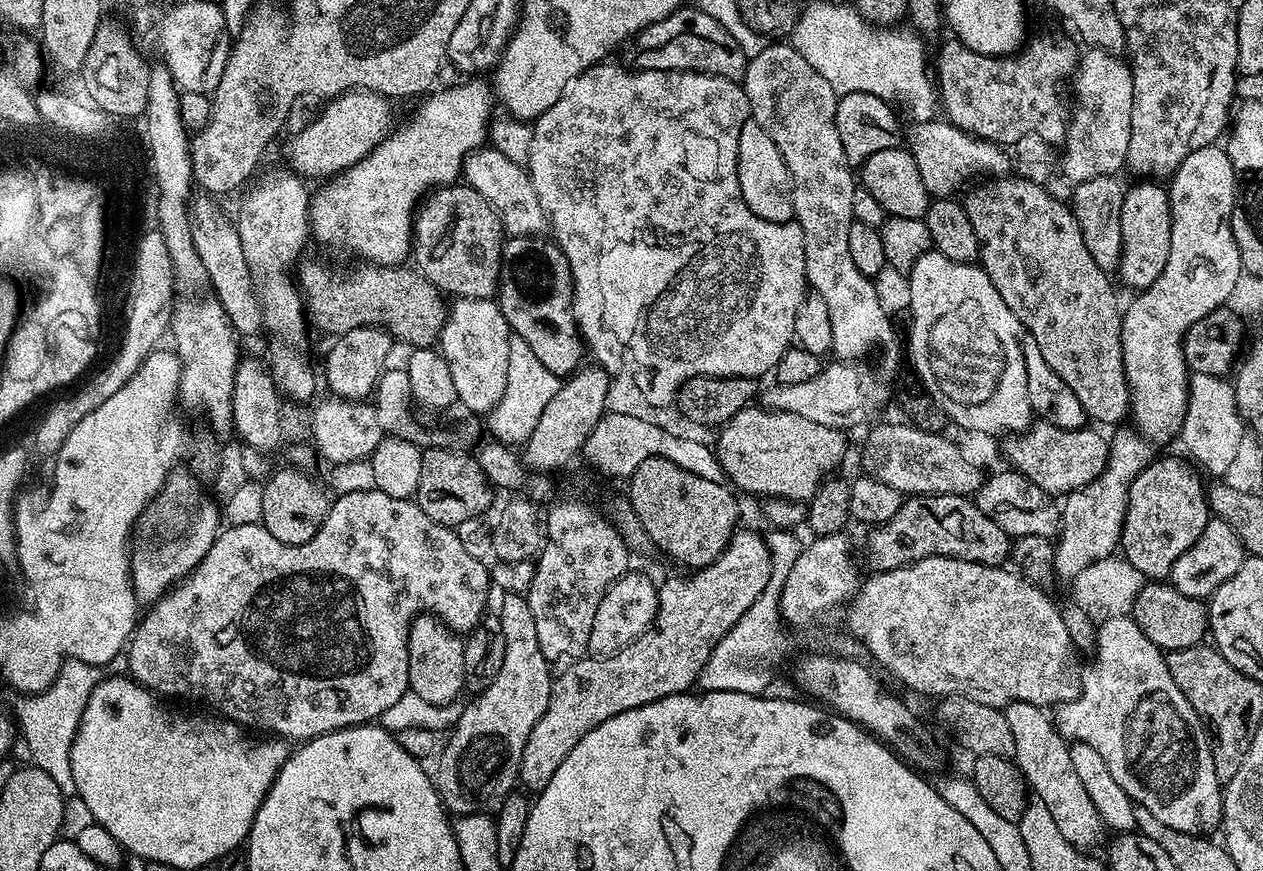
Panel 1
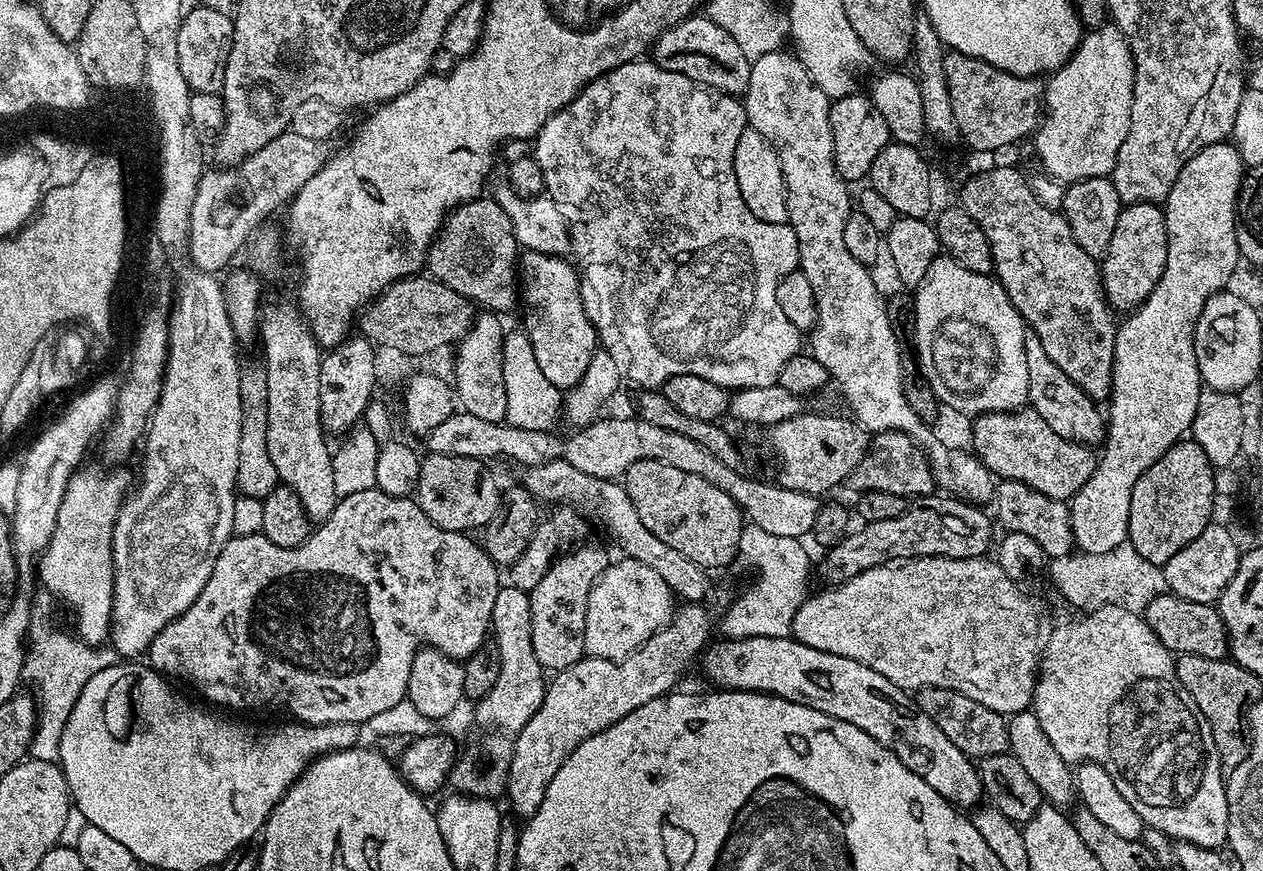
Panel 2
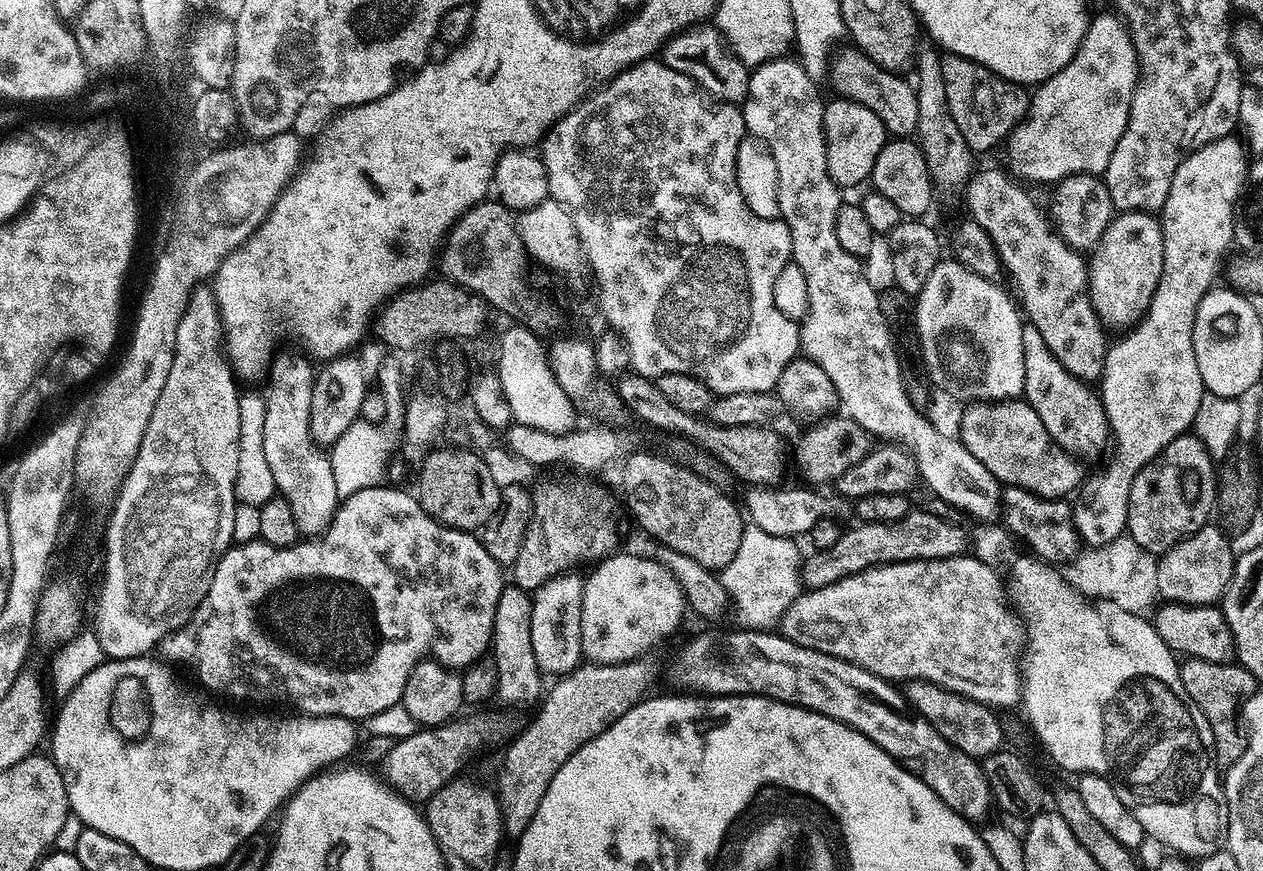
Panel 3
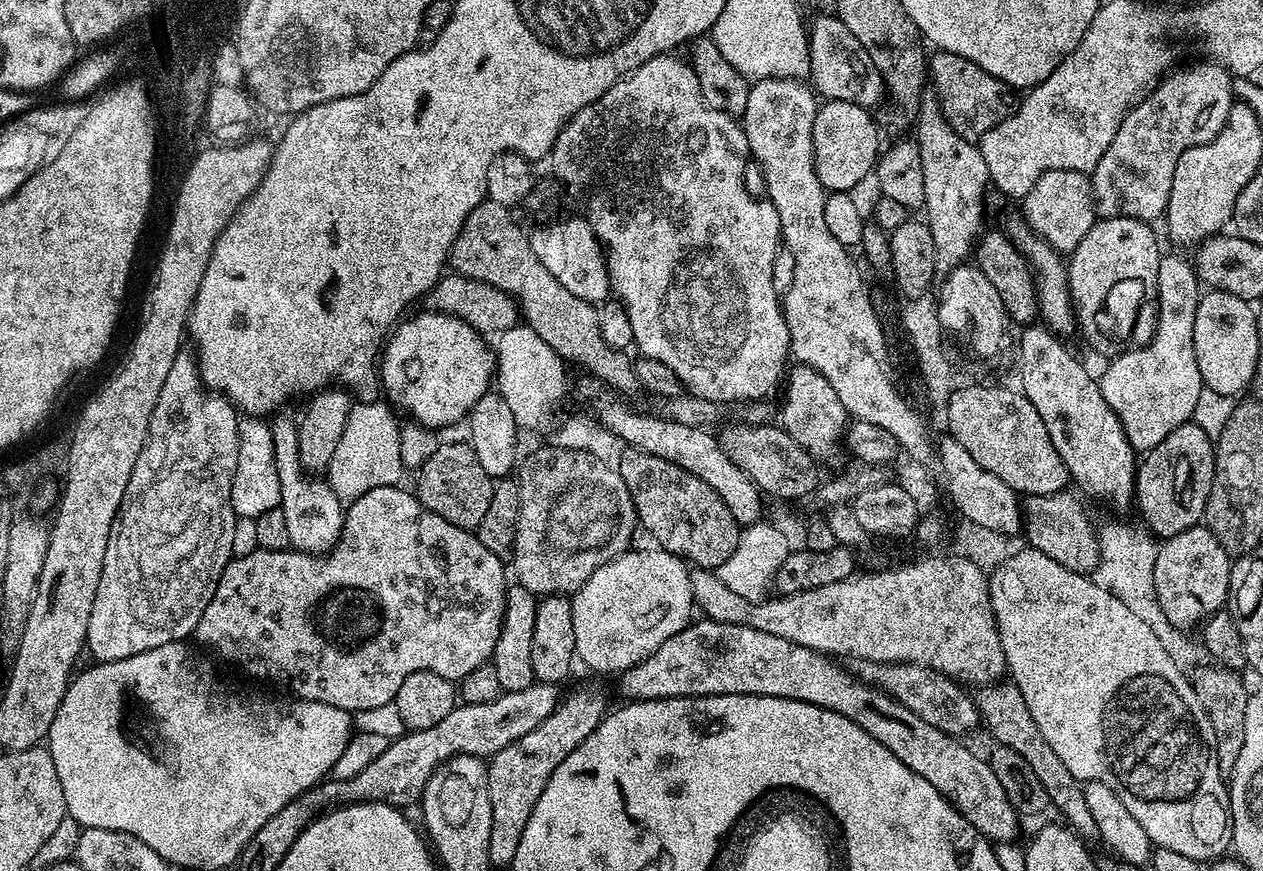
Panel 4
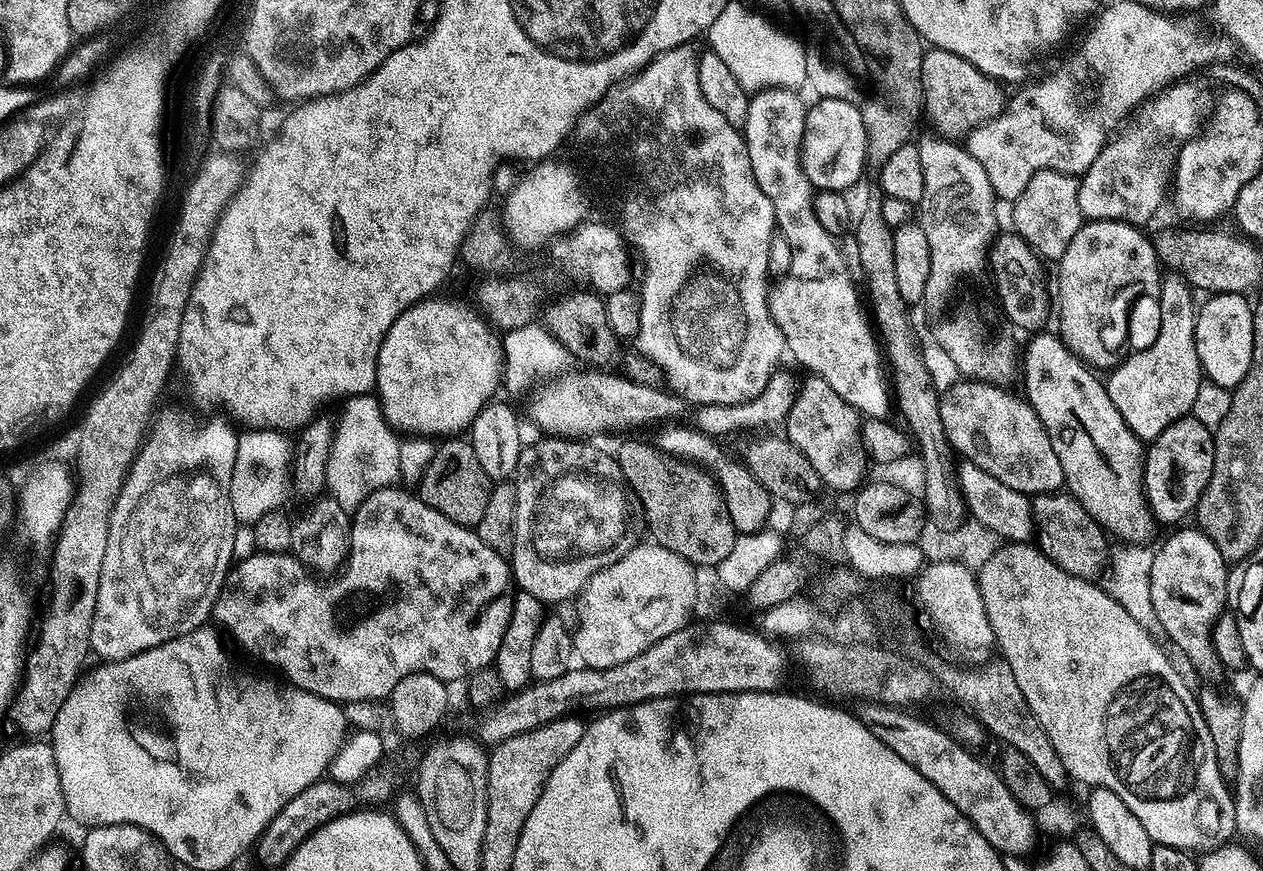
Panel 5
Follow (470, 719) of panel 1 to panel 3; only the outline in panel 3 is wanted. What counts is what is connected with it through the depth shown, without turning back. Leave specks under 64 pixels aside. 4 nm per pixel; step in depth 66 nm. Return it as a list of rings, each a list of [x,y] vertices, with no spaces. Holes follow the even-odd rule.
[[[515,582],[505,583],[502,594],[498,598],[498,610],[494,610],[494,630],[490,655],[498,666],[499,699],[506,703],[524,704],[539,697],[542,673],[538,666],[538,658],[534,658],[534,645],[530,642],[530,614],[532,613],[532,597],[529,589],[519,588]]]

